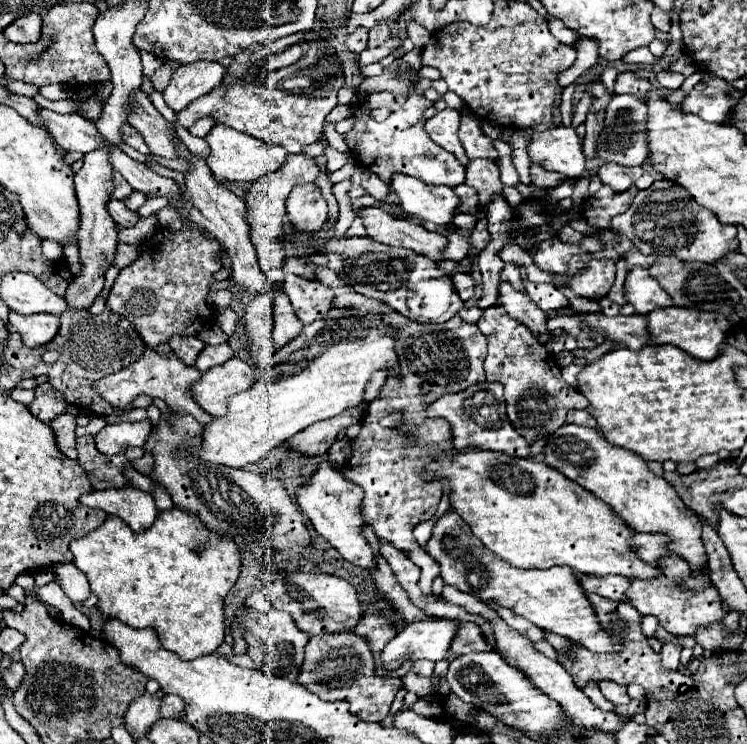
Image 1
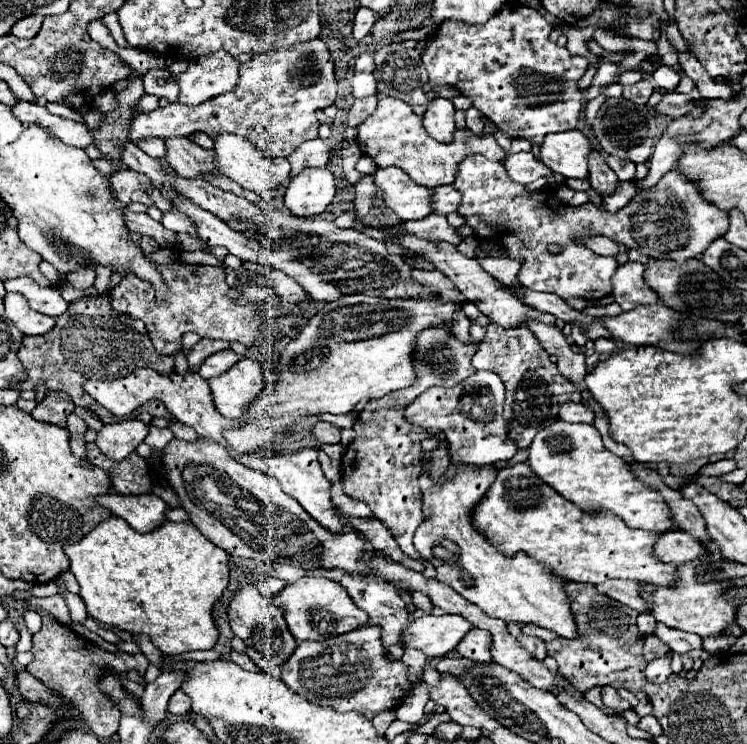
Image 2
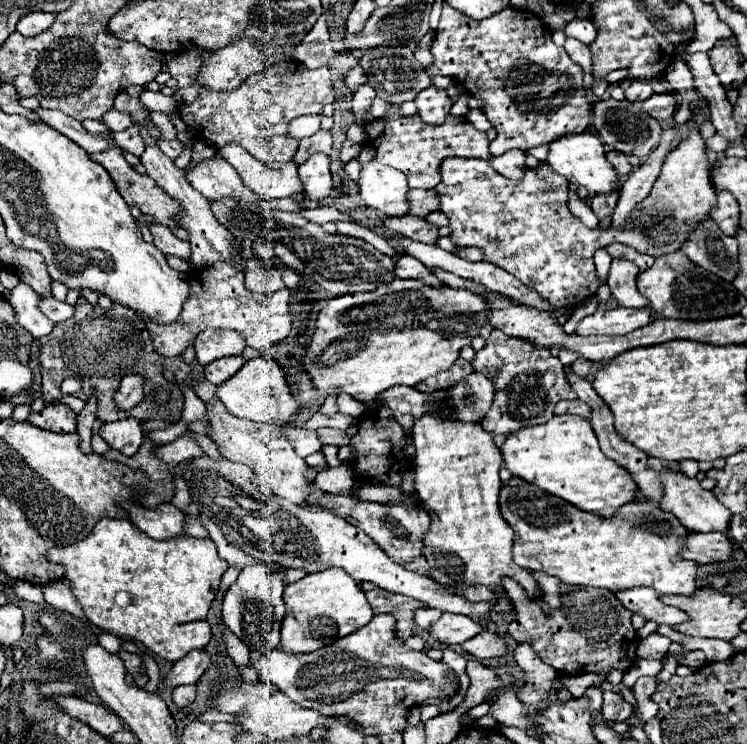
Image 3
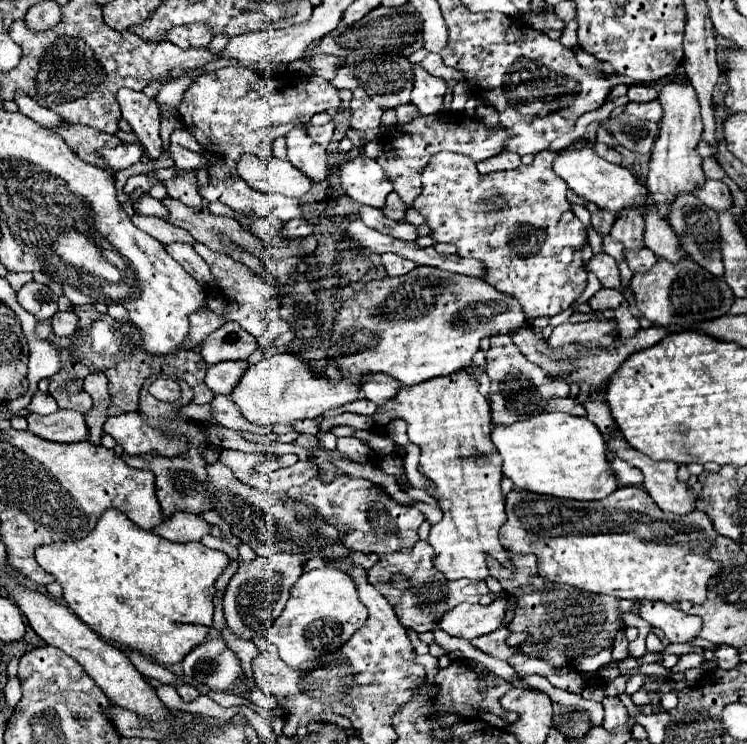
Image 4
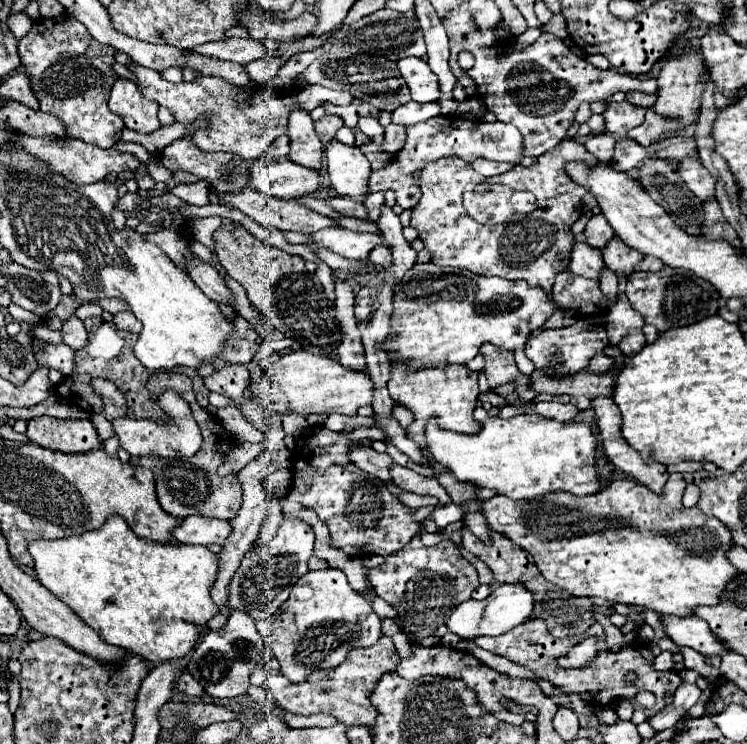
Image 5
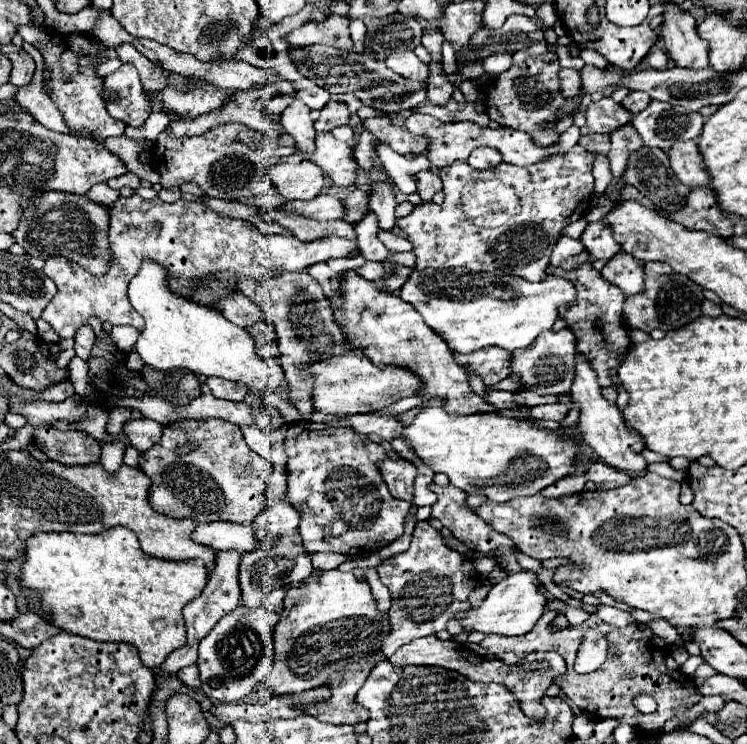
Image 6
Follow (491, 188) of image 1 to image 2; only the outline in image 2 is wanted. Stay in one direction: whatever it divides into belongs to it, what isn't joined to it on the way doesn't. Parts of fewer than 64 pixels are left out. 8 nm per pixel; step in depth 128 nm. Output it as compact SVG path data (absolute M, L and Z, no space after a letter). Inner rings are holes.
M480 154L458 164L452 186L462 194L458 214L474 230L474 236L492 240L496 246L502 244L508 258L522 260L518 282L538 292L558 294L564 300L576 296L596 302L612 290L610 278L616 270L616 259L594 254L576 242L578 236L608 234L626 248L636 248L650 258L688 260L698 258L714 238L724 236L728 230L728 214L708 202L698 184L678 168L666 172L652 190L634 196L616 214L600 212L592 202L582 206L562 204L546 190L532 194L506 174L502 162L490 162ZM554 244L560 246L558 254L550 252Z

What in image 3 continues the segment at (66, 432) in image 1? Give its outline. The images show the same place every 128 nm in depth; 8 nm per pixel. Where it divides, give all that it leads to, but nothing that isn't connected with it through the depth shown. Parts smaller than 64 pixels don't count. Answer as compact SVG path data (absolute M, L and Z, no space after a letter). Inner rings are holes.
M92 390L92 394L90 394L90 398L88 398L88 404L86 404L84 410L78 414L78 434L80 434L80 438L82 438L82 442L80 442L82 452L92 452L92 444L90 444L90 440L92 440L92 424L98 420L98 416L96 416L98 398L96 398L94 392L96 392L96 390Z

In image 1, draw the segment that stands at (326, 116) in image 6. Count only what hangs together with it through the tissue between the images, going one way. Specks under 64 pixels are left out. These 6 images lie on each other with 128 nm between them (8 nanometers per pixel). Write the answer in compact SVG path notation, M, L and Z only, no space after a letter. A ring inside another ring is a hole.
M302 152L300 154L290 154L288 160L286 160L286 166L280 168L280 172L272 172L270 176L264 176L264 180L258 180L256 184L250 184L248 192L244 194L244 200L250 206L248 212L246 212L246 220L250 224L250 238L252 238L252 244L256 246L256 250L258 250L258 262L262 266L262 272L266 274L272 288L280 288L280 280L284 280L284 272L280 270L282 268L282 258L284 258L280 236L284 232L288 232L286 230L288 224L284 220L284 216L286 216L284 200L296 184L312 182L312 180L318 178L318 174L320 174L320 168L318 168L318 164L314 162L312 156L306 156Z

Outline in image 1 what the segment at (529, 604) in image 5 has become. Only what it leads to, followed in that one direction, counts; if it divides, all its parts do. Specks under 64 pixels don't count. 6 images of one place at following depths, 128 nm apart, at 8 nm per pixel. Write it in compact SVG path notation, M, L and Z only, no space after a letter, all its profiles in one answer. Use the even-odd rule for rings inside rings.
M430 618L416 620L396 634L396 638L382 650L384 668L398 668L404 660L428 658L432 662L444 660L450 644L458 632L456 620Z

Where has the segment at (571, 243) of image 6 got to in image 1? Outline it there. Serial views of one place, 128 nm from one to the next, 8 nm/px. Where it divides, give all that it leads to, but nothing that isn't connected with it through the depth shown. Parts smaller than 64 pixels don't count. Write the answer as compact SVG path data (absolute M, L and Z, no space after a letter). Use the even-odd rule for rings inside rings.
M640 266L628 270L624 282L624 298L634 306L638 314L648 314L654 308L672 306L672 298L660 288L656 280L652 280L648 270Z

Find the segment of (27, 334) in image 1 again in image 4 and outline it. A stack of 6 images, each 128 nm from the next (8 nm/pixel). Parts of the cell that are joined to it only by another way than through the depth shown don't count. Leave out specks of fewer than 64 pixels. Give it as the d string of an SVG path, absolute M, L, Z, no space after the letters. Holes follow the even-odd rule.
M34 280L26 282L16 296L18 296L18 304L26 312L36 316L36 320L52 318L58 312L58 296L46 284Z

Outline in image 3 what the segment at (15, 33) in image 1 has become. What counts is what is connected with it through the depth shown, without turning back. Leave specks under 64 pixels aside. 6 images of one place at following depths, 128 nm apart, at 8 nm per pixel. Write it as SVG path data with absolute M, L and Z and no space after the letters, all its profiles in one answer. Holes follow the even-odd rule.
M30 12L28 16L20 18L16 30L24 36L36 36L36 34L42 34L44 30L48 30L54 20L56 20L56 14L52 14L52 12Z

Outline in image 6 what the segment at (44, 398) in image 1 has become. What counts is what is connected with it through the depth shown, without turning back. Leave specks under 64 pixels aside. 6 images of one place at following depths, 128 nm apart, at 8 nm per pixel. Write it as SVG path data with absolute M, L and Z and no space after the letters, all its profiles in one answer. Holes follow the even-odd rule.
M36 428L34 444L54 462L64 466L90 466L100 460L100 444L76 430L60 432L56 428Z

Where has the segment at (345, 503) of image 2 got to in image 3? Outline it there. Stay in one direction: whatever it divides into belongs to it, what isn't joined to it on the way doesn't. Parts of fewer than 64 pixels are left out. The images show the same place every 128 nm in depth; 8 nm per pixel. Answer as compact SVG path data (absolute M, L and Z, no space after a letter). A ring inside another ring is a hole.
M340 464L336 468L326 466L316 476L316 486L320 490L332 492L332 494L350 494L354 484L356 484L354 470L350 466L346 466L346 464Z

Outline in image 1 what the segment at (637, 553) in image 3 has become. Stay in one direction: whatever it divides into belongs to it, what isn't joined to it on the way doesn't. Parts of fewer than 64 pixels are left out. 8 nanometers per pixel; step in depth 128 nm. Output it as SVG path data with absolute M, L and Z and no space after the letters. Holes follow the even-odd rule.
M460 452L432 462L422 474L422 478L434 476L450 480L450 506L462 516L474 536L480 538L490 552L516 568L550 568L556 564L566 564L574 572L586 576L620 574L626 578L644 580L656 578L662 572L658 566L646 564L636 554L636 550L630 546L636 532L628 528L628 524L624 524L624 520L612 512L608 504L592 492L580 488L576 482L568 480L564 474L548 468L544 462L502 456L500 452Z

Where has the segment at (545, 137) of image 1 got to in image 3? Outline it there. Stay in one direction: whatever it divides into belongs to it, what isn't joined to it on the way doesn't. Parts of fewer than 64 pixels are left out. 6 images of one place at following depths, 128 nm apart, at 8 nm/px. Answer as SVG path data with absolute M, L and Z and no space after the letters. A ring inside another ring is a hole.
M582 132L582 134L572 134L572 136L562 136L560 140L554 140L550 144L550 154L548 154L548 164L564 176L570 184L582 188L590 196L594 194L612 194L616 192L616 186L620 184L620 178L612 164L606 160L606 150L600 138L592 132Z

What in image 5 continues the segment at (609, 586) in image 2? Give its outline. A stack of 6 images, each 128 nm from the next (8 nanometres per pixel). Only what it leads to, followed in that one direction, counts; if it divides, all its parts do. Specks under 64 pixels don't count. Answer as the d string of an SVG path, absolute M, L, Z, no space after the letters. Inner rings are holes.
M664 616L662 620L664 620L666 636L672 638L678 646L690 646L706 658L714 658L714 656L722 658L726 652L730 652L724 646L724 642L714 636L710 626L698 616L688 616L688 618Z

